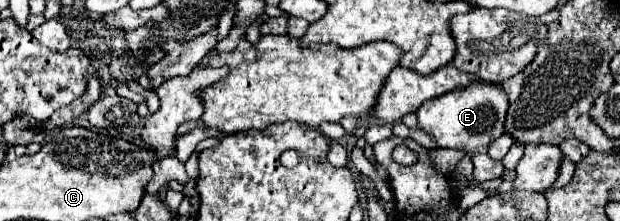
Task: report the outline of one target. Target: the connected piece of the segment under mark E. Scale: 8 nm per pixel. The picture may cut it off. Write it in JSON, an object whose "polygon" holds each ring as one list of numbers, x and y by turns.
{"polygon":[[470,84,468,88,452,90,444,96,426,100,416,116,418,116,418,128,426,134,430,134,438,148,452,148,462,150,464,154,480,154,488,150,488,144,494,142,498,136,504,134,504,118,508,110,508,98,504,96,504,90,498,84]]}

